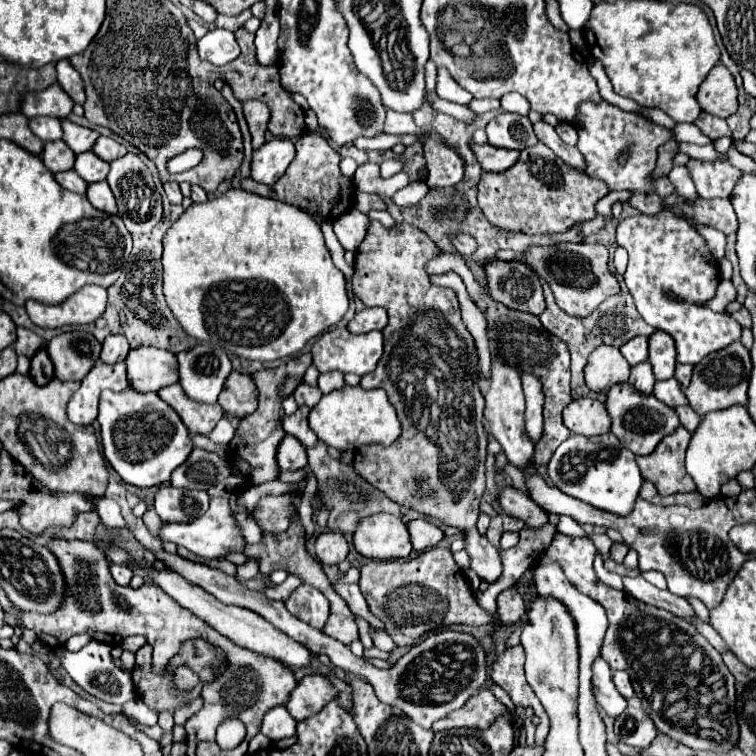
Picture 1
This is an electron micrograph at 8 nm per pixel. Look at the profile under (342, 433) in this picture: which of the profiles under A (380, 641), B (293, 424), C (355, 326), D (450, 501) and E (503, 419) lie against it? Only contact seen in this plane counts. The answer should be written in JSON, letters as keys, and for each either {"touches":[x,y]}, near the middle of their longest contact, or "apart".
{"A":"apart","B":{"touches":[309,427]},"C":"apart","D":{"touches":[396,415]},"E":"apart"}

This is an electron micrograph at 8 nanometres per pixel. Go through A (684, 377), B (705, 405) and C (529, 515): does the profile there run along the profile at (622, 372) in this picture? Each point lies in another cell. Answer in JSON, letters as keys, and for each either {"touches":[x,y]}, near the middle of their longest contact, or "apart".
{"A":"apart","B":"apart","C":"apart"}

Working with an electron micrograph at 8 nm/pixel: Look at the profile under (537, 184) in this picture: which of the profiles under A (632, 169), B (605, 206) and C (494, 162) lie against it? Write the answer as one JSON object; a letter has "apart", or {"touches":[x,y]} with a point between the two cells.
{"A":{"touches":[598,179]},"B":{"touches":[598,200]},"C":{"touches":[505,169]}}

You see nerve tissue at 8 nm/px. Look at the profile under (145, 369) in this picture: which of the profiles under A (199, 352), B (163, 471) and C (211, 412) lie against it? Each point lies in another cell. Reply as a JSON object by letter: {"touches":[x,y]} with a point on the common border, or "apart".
{"A":{"touches":[178,368]},"B":{"touches":[141,391]},"C":{"touches":[166,385]}}

